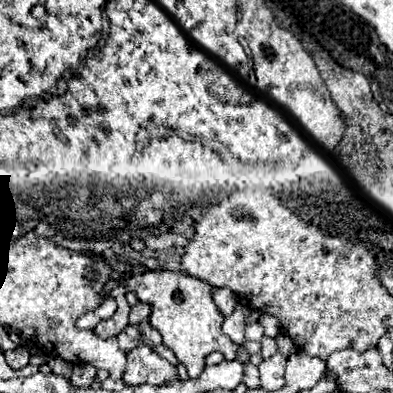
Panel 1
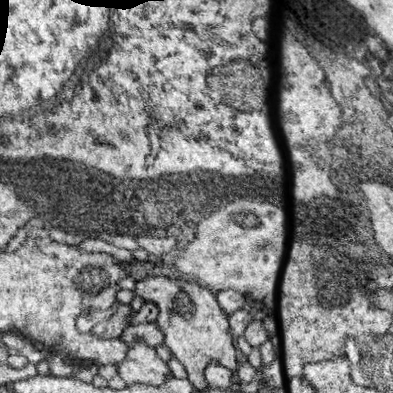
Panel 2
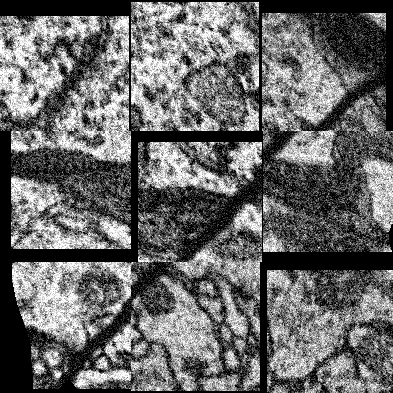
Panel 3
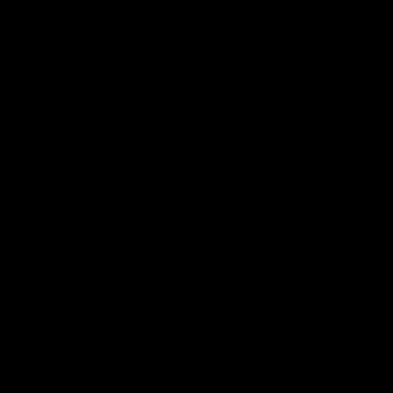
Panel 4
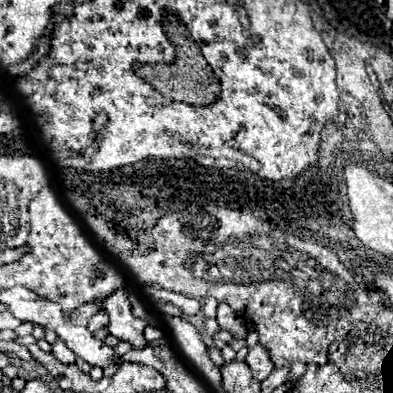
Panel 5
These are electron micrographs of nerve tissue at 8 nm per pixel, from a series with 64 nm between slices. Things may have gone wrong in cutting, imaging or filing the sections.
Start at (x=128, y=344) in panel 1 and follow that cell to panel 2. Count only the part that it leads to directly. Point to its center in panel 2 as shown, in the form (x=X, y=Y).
(x=150, y=333)

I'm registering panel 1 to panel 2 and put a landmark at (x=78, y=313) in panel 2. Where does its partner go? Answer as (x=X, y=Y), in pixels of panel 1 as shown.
(x=78, y=309)

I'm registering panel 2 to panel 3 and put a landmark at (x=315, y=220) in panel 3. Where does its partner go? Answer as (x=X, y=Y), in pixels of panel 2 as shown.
(x=310, y=243)

